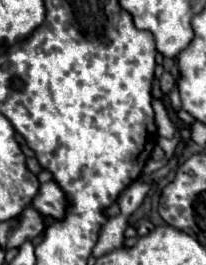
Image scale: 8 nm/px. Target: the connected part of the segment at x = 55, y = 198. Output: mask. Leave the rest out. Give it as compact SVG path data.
M47 182L39 190L39 196L33 200L33 208L37 208L45 216L53 216L55 220L63 220L69 208L69 196L59 188L57 182Z

